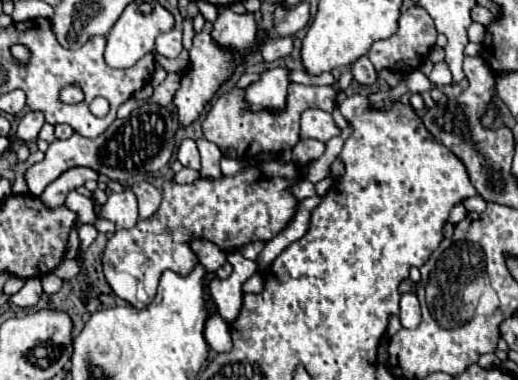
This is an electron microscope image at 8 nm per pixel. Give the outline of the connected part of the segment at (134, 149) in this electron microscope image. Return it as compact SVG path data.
M141 105L135 111L131 111L129 117L125 119L115 119L109 129L95 139L81 137L75 133L71 139L57 139L50 143L47 155L41 163L35 163L31 169L25 173L27 187L33 195L41 195L45 187L55 181L61 173L65 173L71 167L89 167L99 175L109 177L111 181L133 181L135 177L155 173L159 171L171 157L175 149L175 131L177 131L177 121L171 115L169 109L161 105Z

